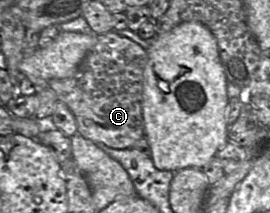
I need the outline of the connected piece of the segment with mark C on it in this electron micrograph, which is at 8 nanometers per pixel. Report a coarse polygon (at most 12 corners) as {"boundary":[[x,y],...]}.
{"boundary":[[112,30],[48,87],[77,134],[145,137],[146,49]]}

